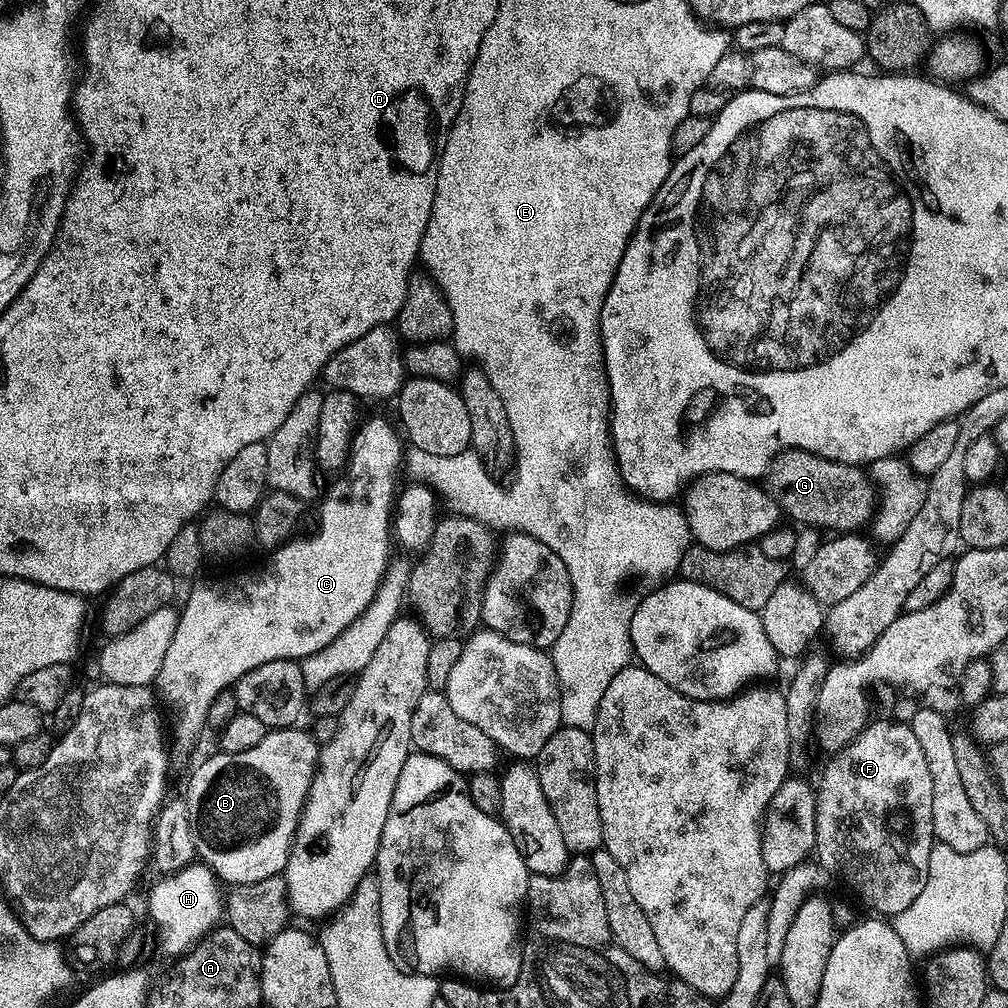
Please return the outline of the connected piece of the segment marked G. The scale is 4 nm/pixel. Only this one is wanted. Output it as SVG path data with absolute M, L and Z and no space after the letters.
M786 448L783 452L780 453L779 456L776 457L775 460L772 461L772 467L768 469L766 473L766 481L768 480L768 484L766 483L766 491L769 496L771 496L772 501L780 508L781 513L785 517L788 516L795 522L797 525L805 526L805 525L813 525L815 528L819 528L821 530L827 530L827 528L833 528L831 531L836 534L852 534L855 533L863 523L864 525L871 519L872 513L878 503L878 492L874 487L867 471L863 467L857 466L855 464L843 464L842 462L838 462L837 460L827 460L826 458L822 458L818 454L814 454L813 452L807 452L806 450L802 450L801 448Z

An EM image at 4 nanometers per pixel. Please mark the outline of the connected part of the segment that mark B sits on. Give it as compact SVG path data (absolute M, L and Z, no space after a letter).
M300 726L278 728L269 730L258 746L242 750L242 754L217 751L216 756L202 761L193 770L188 780L188 793L182 796L186 810L190 810L190 834L194 834L197 857L223 883L225 880L225 885L262 882L262 878L283 873L296 828L300 825L300 814L316 777L320 749L311 731L304 729L303 732Z

